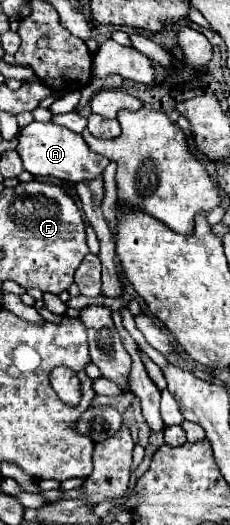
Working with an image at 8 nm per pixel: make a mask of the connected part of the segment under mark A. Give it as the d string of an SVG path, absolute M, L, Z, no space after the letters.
M32 121L26 125L20 133L18 139L18 153L24 163L24 169L32 175L52 175L56 179L68 181L68 183L80 183L80 181L90 181L102 175L102 171L108 167L110 159L102 157L100 153L94 153L88 143L82 139L82 135L58 127L52 121L50 123L38 123Z

